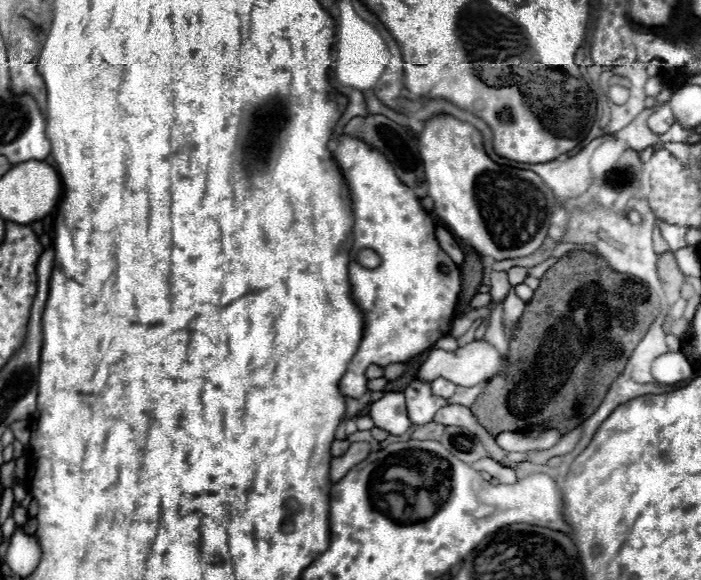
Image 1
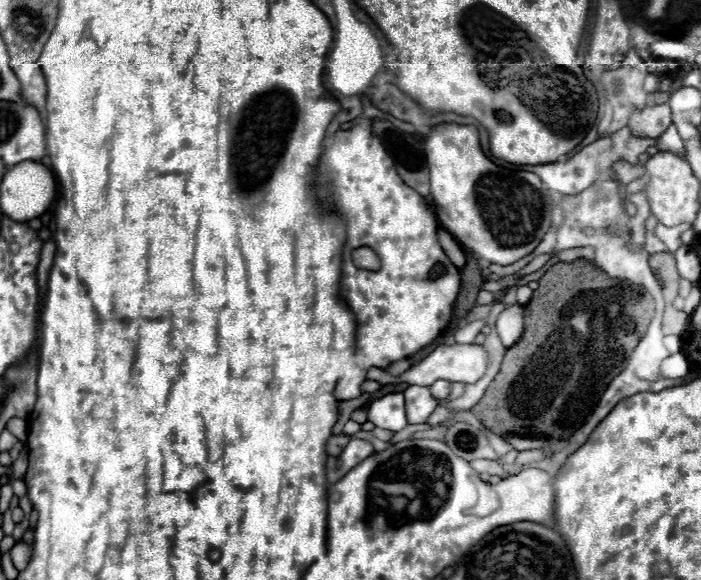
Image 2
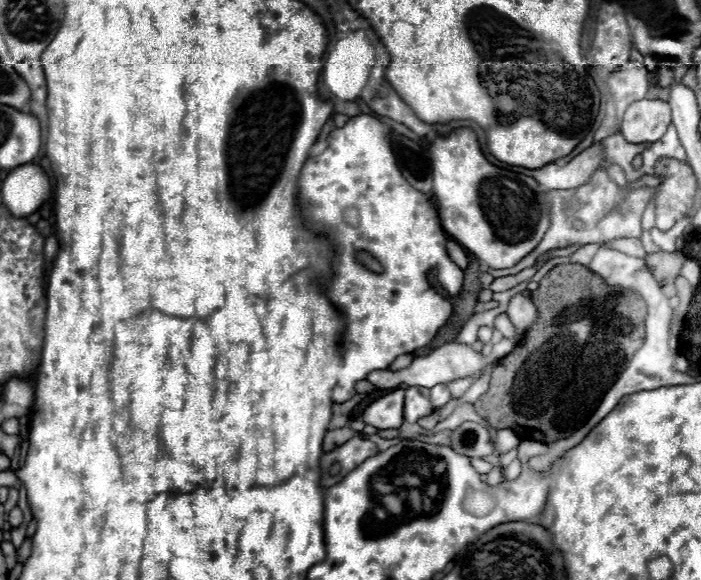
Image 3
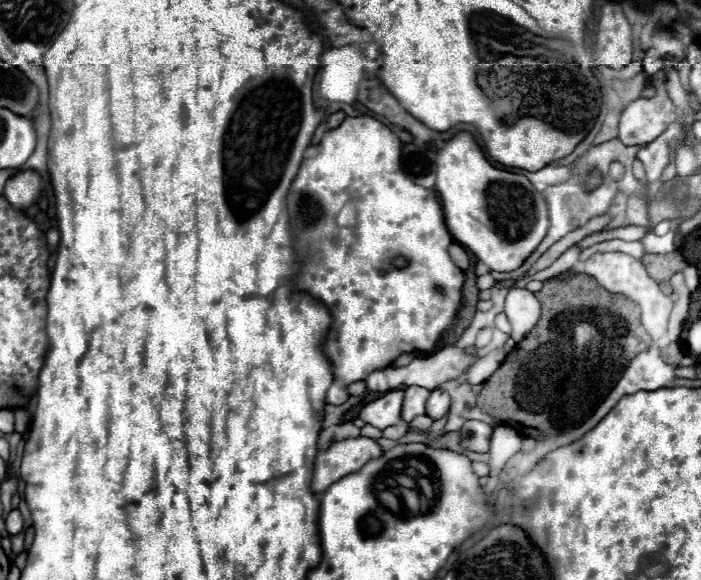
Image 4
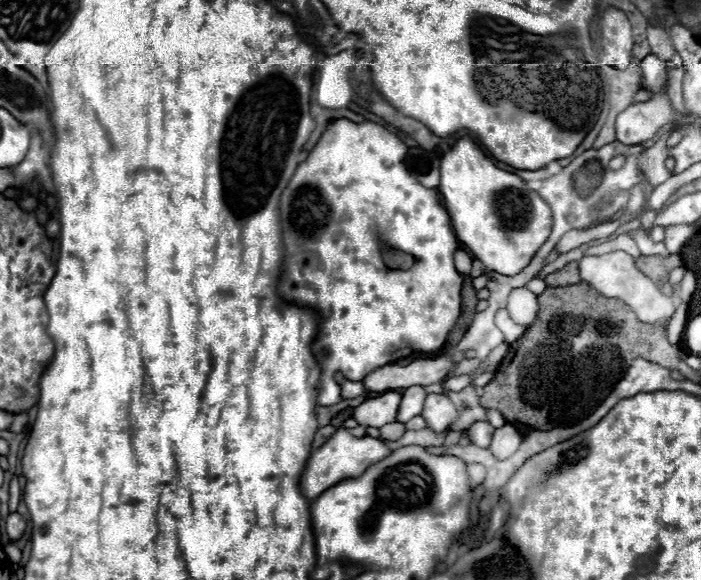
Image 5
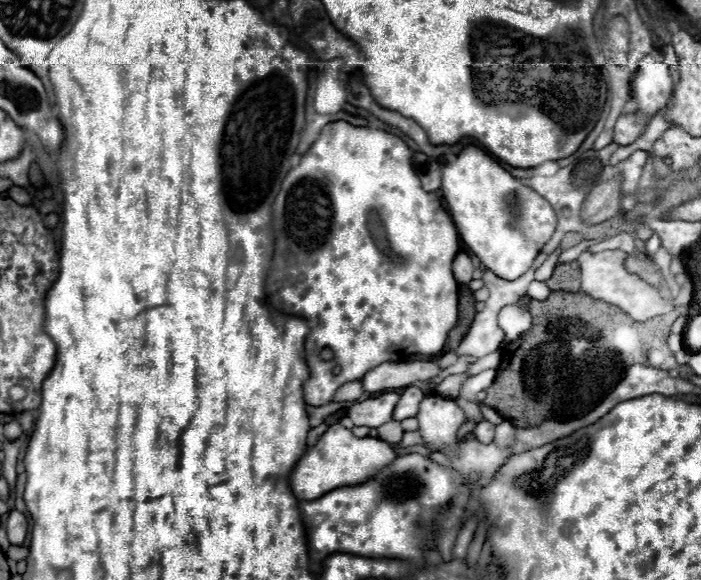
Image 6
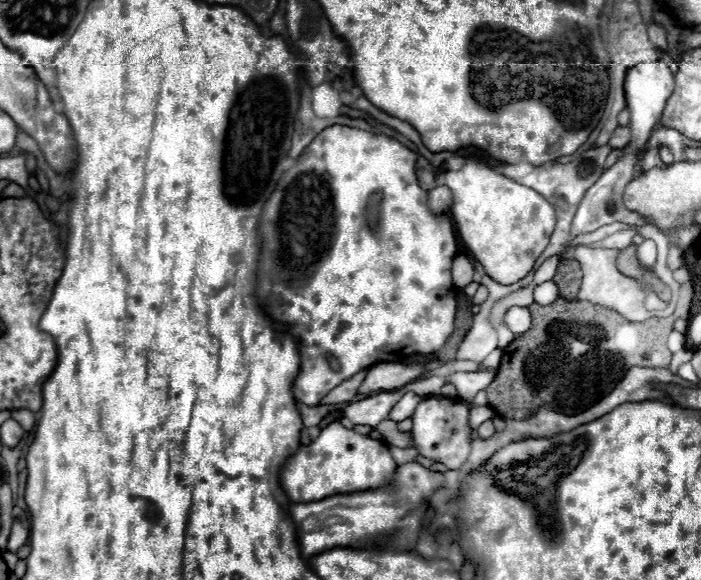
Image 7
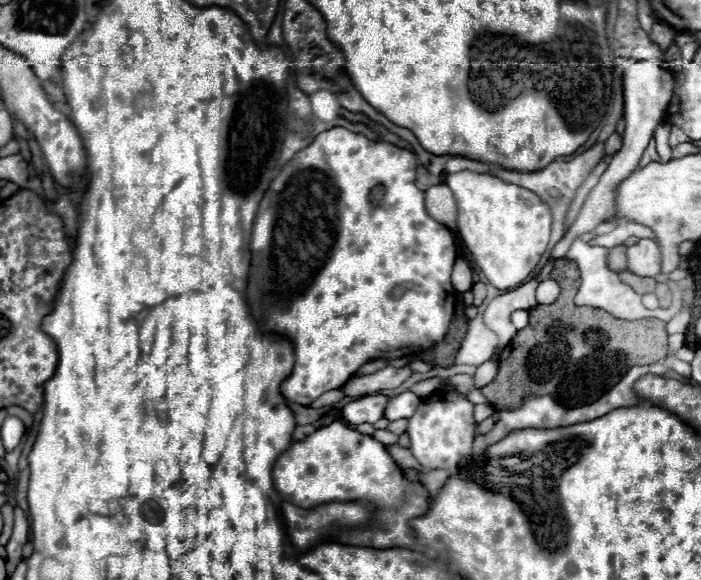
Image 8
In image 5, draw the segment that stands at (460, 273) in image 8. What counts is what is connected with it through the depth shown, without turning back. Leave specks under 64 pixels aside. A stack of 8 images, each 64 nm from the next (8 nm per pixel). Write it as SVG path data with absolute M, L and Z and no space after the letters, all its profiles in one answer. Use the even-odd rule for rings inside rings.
M456 250L454 252L454 266L460 272L460 276L468 278L470 276L470 270L472 270L472 258L464 250Z

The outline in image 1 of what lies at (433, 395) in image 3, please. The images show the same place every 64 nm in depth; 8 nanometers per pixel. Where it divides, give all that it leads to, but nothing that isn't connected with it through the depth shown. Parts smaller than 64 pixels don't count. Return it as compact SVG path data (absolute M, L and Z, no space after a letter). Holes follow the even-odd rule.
M440 378L440 380L434 380L432 382L432 394L434 396L442 396L442 398L450 398L452 394L456 392L456 384Z

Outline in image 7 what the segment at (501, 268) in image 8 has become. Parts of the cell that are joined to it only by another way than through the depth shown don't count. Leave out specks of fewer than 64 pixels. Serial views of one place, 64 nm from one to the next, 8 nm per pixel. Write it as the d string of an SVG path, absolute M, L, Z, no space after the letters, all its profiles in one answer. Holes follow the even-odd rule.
M470 156L460 170L446 170L444 186L452 192L454 226L474 260L498 284L522 280L548 246L556 224L554 208L532 188L496 174L478 156Z

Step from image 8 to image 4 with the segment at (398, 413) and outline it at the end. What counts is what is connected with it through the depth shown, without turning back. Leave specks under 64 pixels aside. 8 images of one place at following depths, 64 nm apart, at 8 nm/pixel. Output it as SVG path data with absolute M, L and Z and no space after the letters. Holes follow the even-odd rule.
M406 388L404 390L400 418L404 422L410 422L416 416L424 416L426 414L426 400L428 400L428 396L430 396L430 390L426 390L426 388Z

